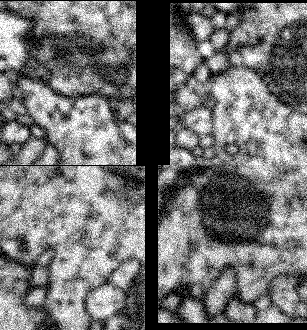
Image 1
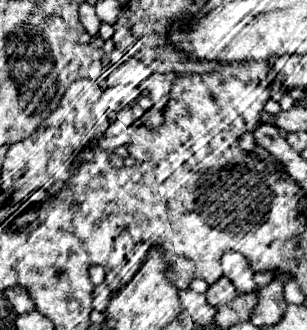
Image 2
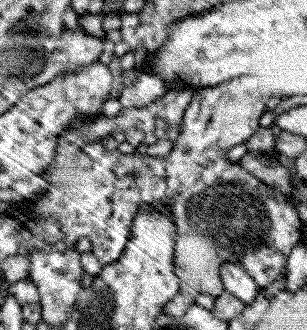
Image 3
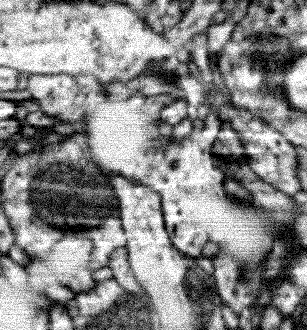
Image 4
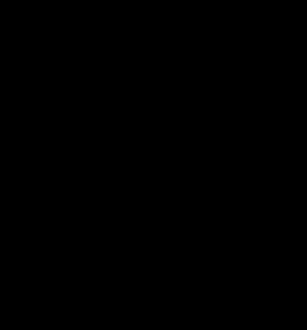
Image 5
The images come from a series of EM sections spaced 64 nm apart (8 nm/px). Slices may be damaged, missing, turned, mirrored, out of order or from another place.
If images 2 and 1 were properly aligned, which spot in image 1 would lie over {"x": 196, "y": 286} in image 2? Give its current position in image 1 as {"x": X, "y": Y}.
{"x": 263, "y": 300}

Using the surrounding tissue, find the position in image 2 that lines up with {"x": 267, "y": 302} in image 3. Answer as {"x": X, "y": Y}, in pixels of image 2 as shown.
{"x": 264, "y": 289}

